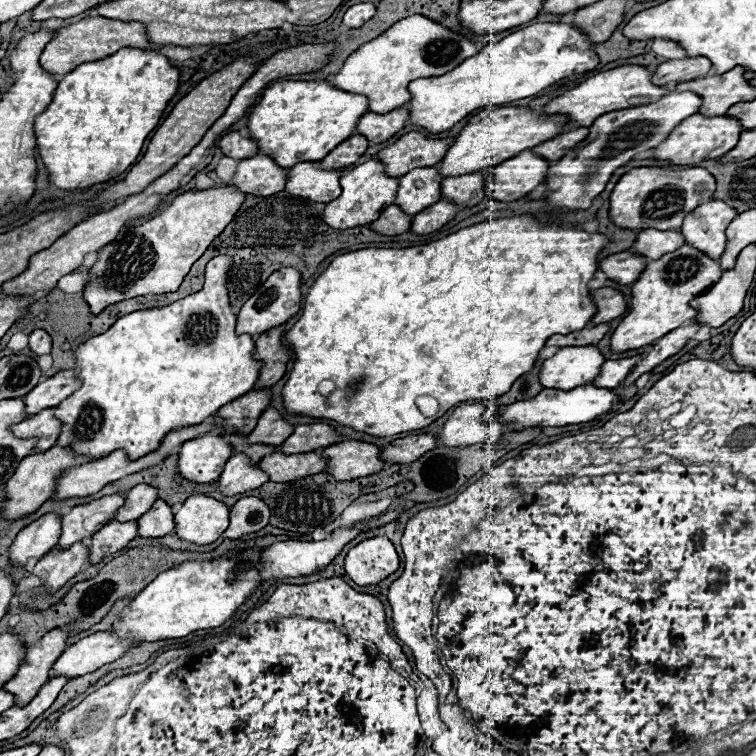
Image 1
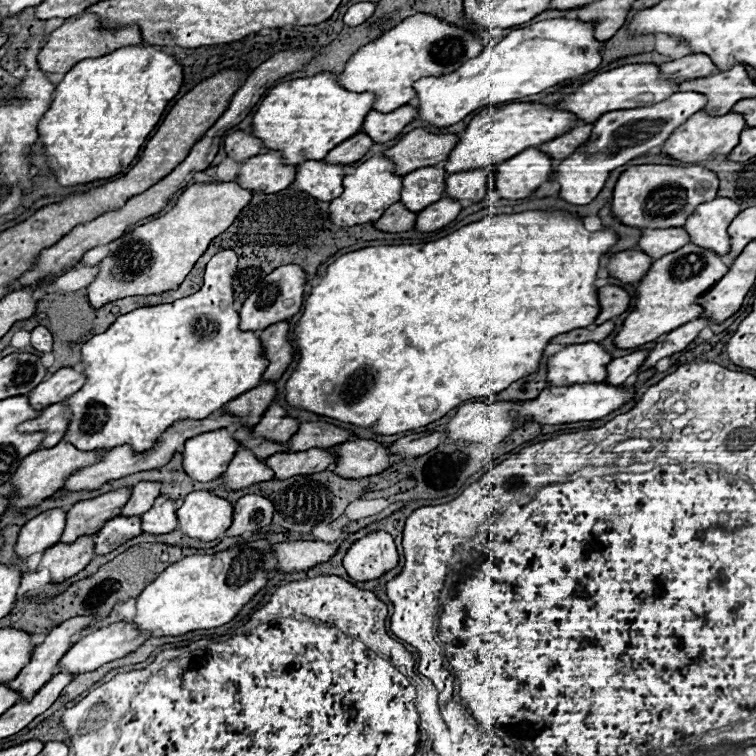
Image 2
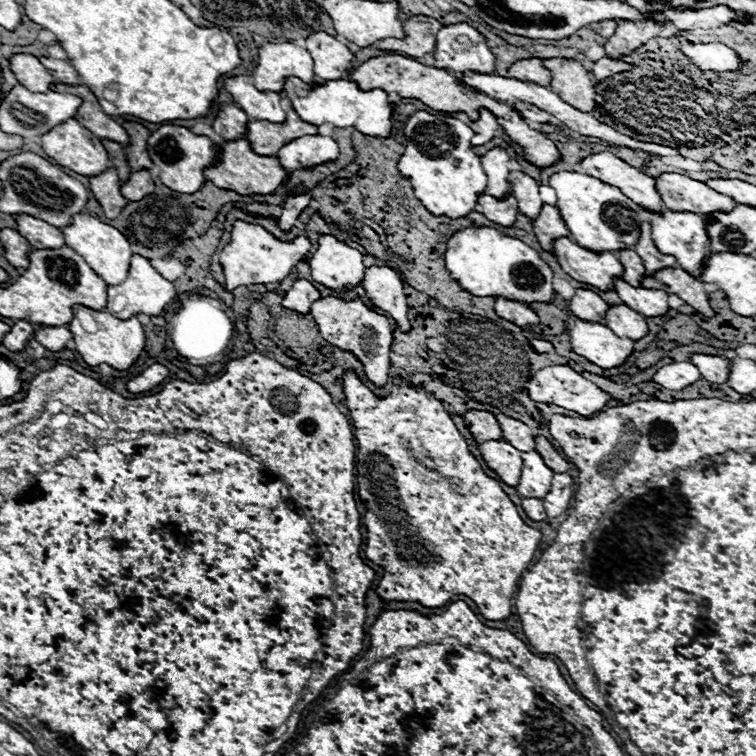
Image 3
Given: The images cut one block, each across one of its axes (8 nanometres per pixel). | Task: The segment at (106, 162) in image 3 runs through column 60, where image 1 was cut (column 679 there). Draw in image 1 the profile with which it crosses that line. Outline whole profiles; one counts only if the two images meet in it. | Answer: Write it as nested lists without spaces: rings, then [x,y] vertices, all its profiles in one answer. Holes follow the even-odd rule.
[[[702,114],[688,116],[688,120],[682,120],[682,124],[678,124],[670,132],[670,136],[654,148],[652,158],[658,162],[658,166],[686,166],[702,160],[714,160],[726,154],[728,150],[732,150],[732,146],[736,146],[740,132],[742,128],[734,118],[726,118],[726,116],[706,118]]]

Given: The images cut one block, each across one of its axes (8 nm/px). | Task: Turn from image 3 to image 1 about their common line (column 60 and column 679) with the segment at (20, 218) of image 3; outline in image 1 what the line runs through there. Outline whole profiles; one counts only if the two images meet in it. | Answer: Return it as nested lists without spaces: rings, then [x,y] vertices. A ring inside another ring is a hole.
[[[648,228],[638,234],[634,244],[628,248],[628,252],[640,254],[642,258],[648,258],[648,260],[658,260],[680,246],[684,246],[684,238],[680,232],[660,232],[660,230]]]

